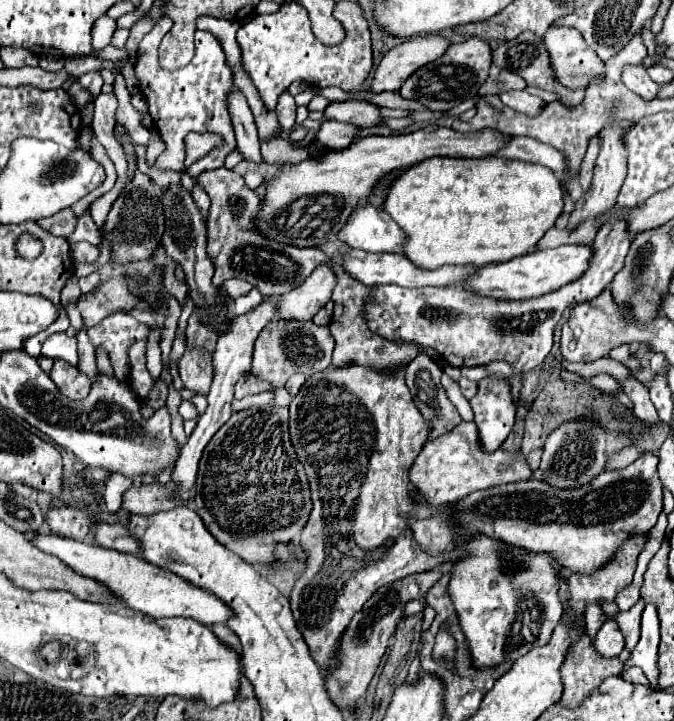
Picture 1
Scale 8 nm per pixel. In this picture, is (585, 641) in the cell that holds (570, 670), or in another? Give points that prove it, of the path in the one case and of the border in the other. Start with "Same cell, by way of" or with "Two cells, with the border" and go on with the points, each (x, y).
Same cell, by way of (576, 657)

